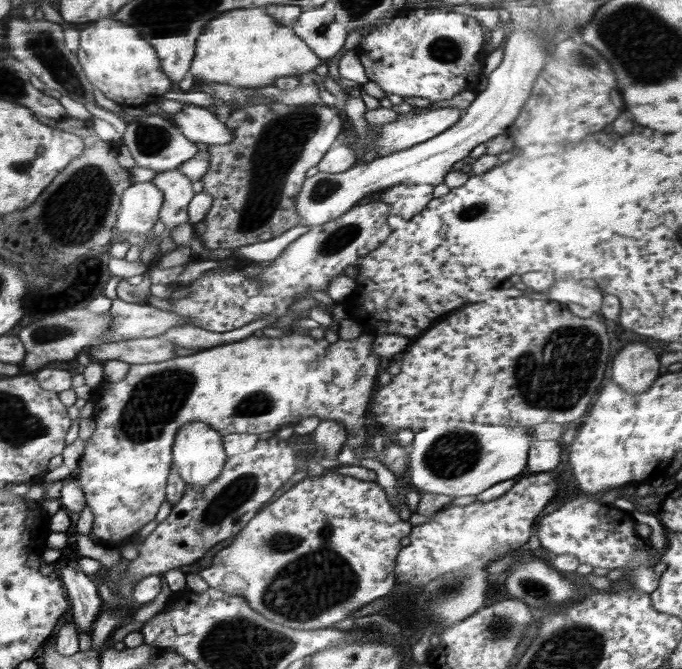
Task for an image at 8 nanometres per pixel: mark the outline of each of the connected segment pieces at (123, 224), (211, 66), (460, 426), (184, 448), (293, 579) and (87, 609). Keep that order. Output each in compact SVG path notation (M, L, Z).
M152 181L132 183L121 196L114 223L116 239L124 240L124 232L146 235L159 219L163 192Z
M265 7L230 10L219 14L208 21L204 32L196 39L194 58L189 73L196 80L235 87L264 87L272 85L281 76L302 75L320 66L322 59L318 58L312 49L291 29L274 20Z
M462 420L438 421L415 432L410 445L410 482L420 492L450 494L450 496L476 496L497 482L520 477L527 467L528 451L535 440L529 434L530 426L494 426Z
M200 421L181 426L177 433L172 448L173 467L181 474L187 486L206 486L206 483L212 482L220 474L228 458L223 446L223 435Z
M333 470L324 471L319 477L310 475L305 477L284 492L282 496L274 498L272 502L262 507L258 514L250 522L247 522L246 526L235 536L234 542L213 556L213 561L209 567L202 570L196 569L196 574L202 576L202 579L211 588L221 590L229 595L234 594L245 598L246 602L258 614L262 614L264 618L279 625L294 630L328 628L331 624L352 616L352 613L362 608L362 606L394 591L396 557L403 547L401 538L408 536L412 527L411 523L399 517L398 511L386 497L384 489L376 481L366 482L353 476L342 476Z
M69 566L57 568L71 604L73 621L80 633L90 634L104 602L103 593L98 589L99 584L79 569L74 570Z

